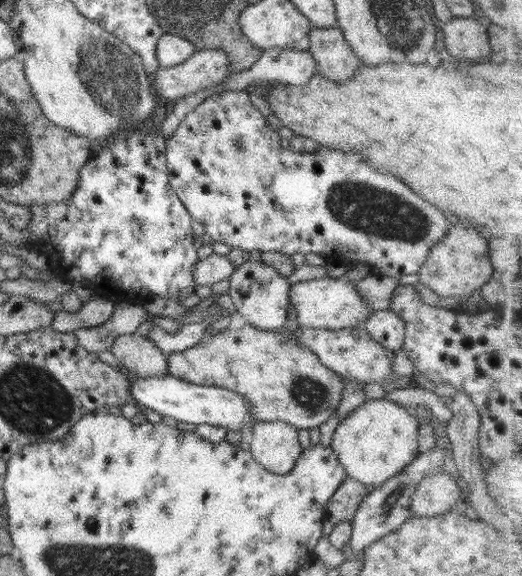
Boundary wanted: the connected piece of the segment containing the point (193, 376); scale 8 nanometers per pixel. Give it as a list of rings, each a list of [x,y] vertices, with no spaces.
[[[246,324],[244,327],[236,330],[231,330],[228,327],[215,335],[211,333],[210,328],[207,328],[204,337],[198,344],[196,344],[196,346],[192,346],[192,348],[188,348],[188,350],[184,350],[184,352],[172,352],[172,354],[166,354],[166,358],[168,359],[168,374],[176,378],[184,379],[195,385],[222,387],[240,393],[240,395],[244,395],[244,397],[246,397],[246,399],[253,405],[252,417],[254,417],[254,422],[282,421],[286,422],[286,424],[295,426],[298,430],[319,427],[323,422],[326,422],[326,420],[328,420],[328,418],[330,418],[330,416],[332,416],[332,414],[339,408],[342,390],[344,390],[343,378],[338,373],[334,372],[334,370],[330,370],[330,368],[324,366],[314,352],[310,352],[308,348],[302,348],[300,344],[296,344],[296,342],[294,342],[292,338],[288,338],[286,334],[280,334],[280,332],[276,332],[276,330],[262,330],[256,328],[256,326],[252,326],[252,324]]]

